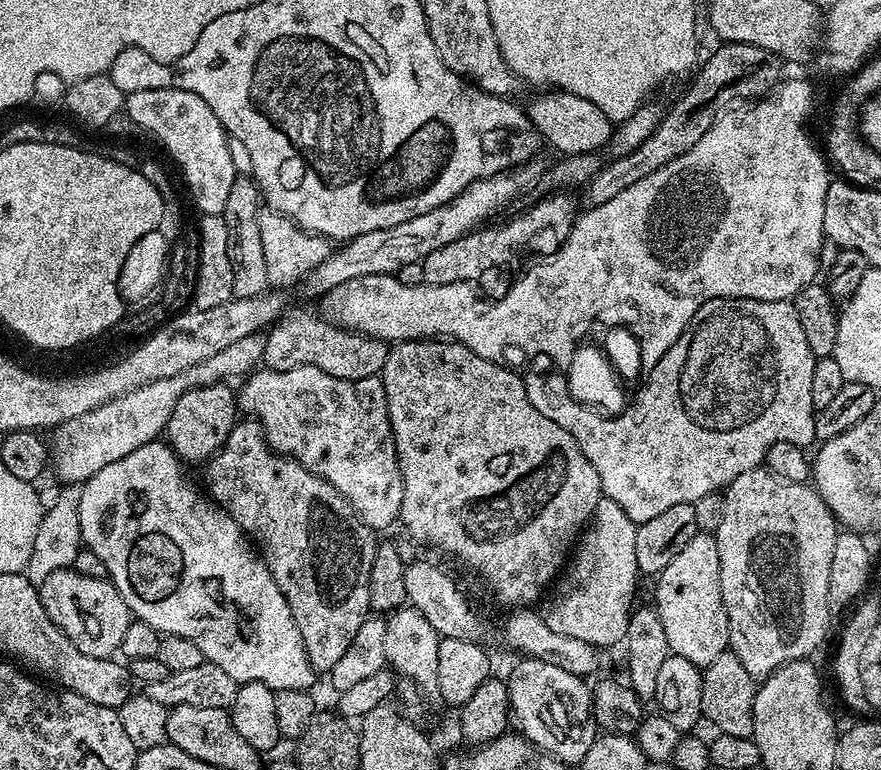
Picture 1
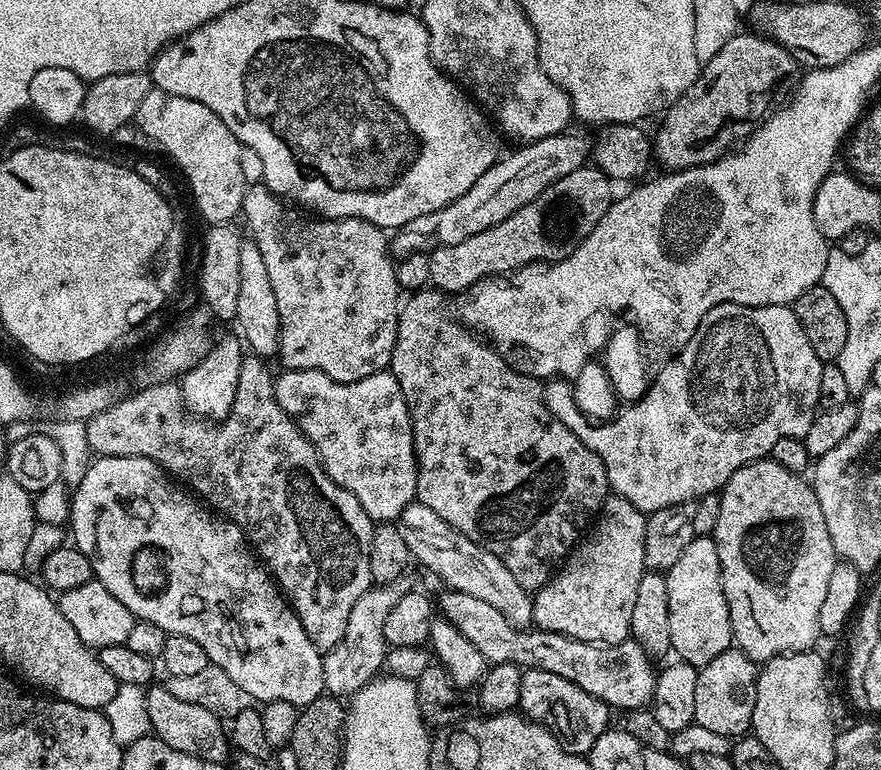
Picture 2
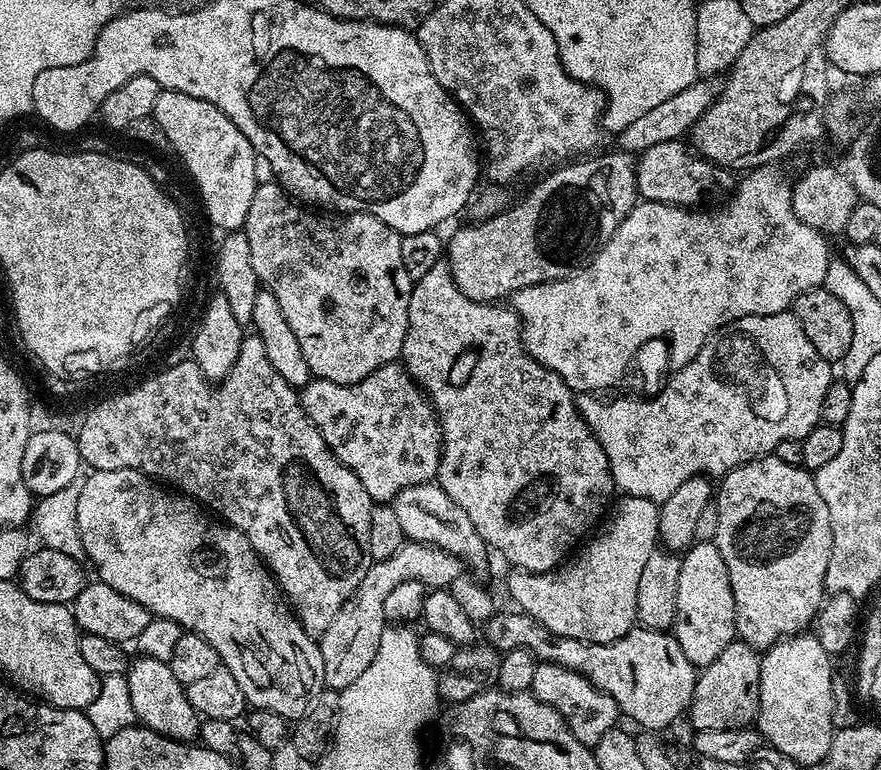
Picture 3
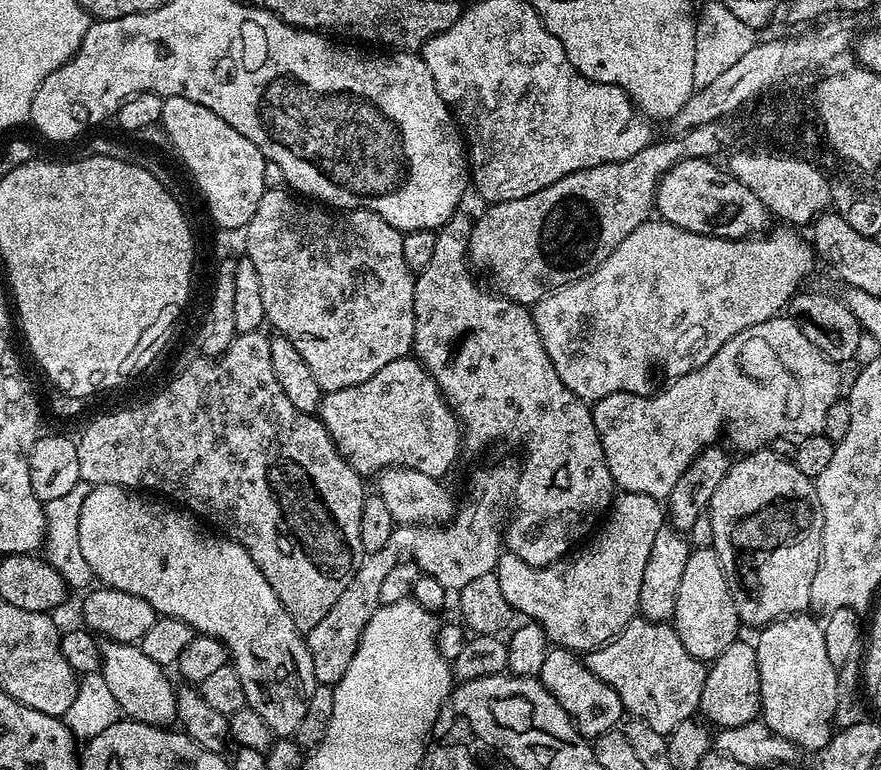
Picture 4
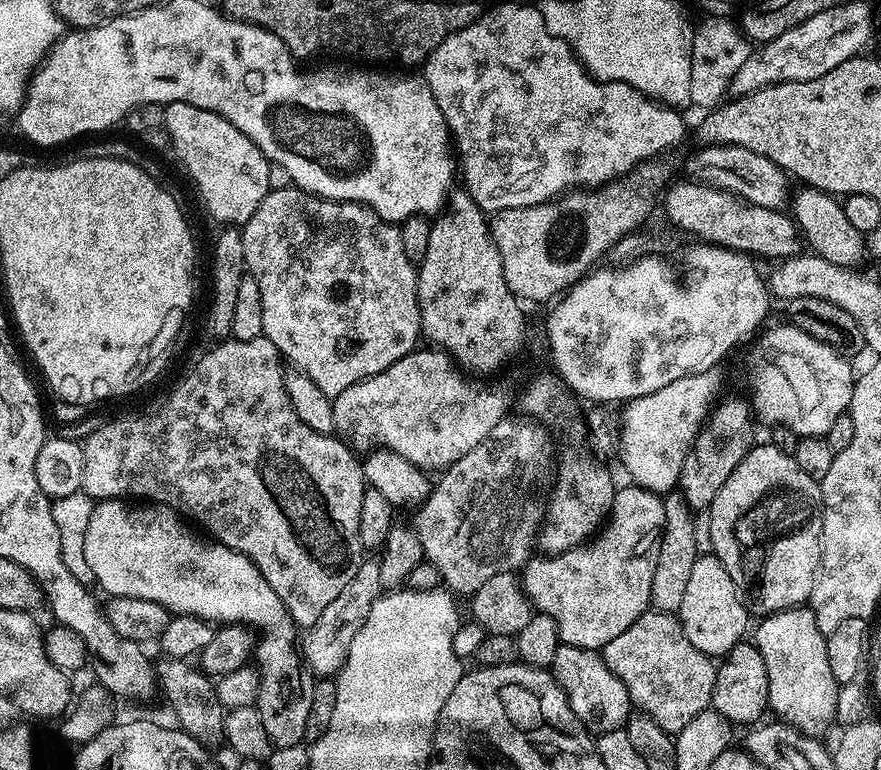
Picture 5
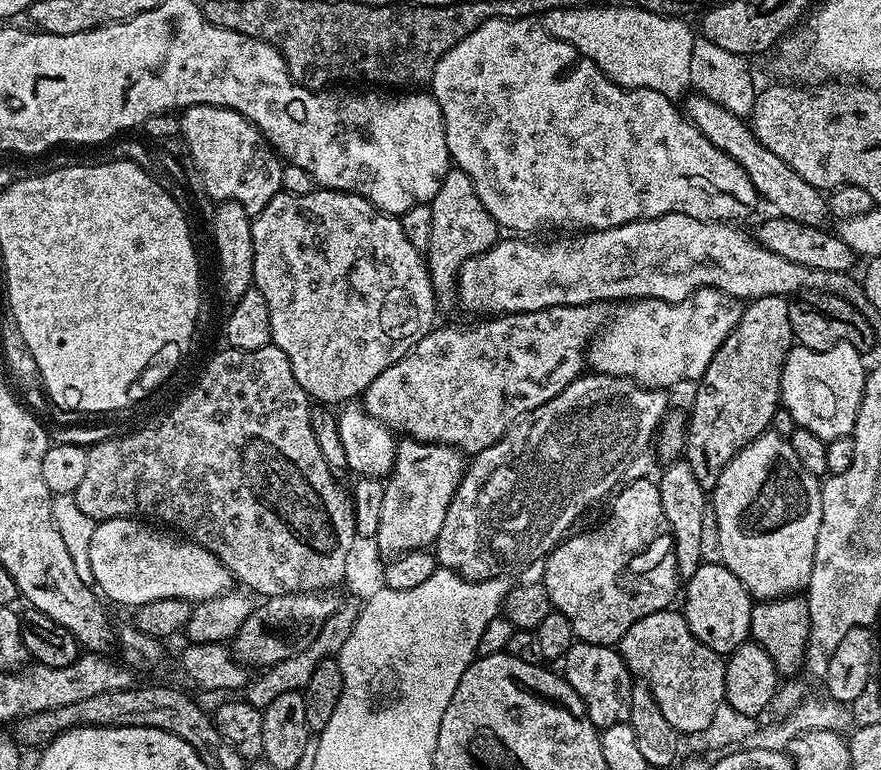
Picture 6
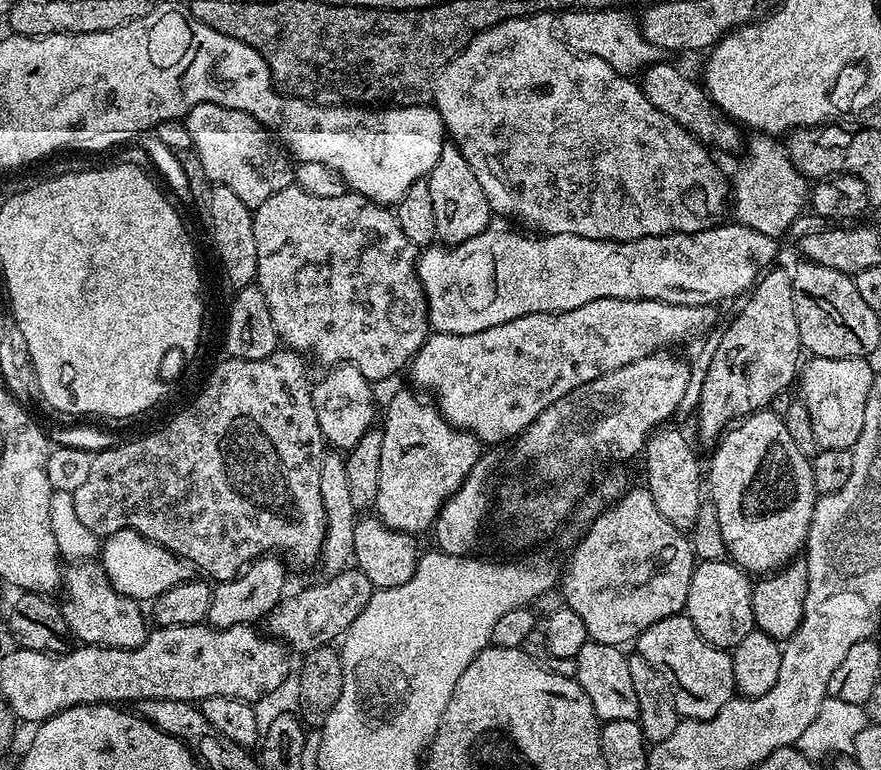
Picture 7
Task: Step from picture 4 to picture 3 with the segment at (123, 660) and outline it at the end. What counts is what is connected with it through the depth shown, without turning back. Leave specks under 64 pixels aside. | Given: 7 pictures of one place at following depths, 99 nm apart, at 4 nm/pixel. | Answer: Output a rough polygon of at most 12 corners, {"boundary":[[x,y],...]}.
{"boundary":[[140,656],[126,679],[136,720],[192,742],[201,721],[167,662]]}

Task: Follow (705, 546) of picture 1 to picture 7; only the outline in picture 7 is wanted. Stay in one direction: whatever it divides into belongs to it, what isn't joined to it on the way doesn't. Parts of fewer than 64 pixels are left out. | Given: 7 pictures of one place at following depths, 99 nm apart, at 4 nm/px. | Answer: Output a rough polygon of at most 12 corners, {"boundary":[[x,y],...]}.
{"boundary":[[727,559],[692,569],[686,614],[715,648],[754,631],[749,573]]}

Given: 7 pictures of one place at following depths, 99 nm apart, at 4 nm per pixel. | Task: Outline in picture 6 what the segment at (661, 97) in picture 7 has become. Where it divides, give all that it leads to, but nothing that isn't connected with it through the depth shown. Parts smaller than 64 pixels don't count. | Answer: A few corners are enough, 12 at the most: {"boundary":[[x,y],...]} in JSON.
{"boundary":[[697,94],[682,111],[779,215],[829,223],[825,193],[758,142],[745,117]]}

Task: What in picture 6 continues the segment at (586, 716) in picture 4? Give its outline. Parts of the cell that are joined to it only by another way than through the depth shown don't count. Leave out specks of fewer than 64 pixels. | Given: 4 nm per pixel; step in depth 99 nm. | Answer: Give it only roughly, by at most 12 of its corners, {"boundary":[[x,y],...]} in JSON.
{"boundary":[[574,642],[564,681],[597,730],[627,724],[634,677],[607,644]]}

